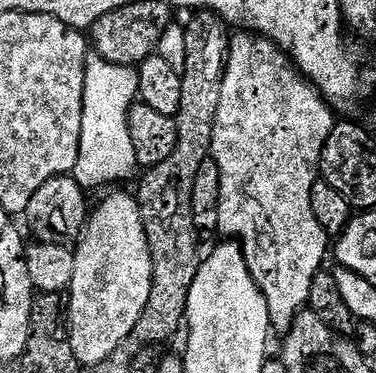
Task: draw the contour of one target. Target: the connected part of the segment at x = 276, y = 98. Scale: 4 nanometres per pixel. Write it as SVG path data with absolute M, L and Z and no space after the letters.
M244 30L230 39L211 153L219 166L221 183L217 232L240 243L251 278L255 278L267 302L269 326L274 333L289 332L297 315L306 311L312 283L317 272L322 271L325 251L331 248L331 237L319 226L315 210L311 210L311 190L319 178L323 146L335 123L332 111L329 101L270 40Z

